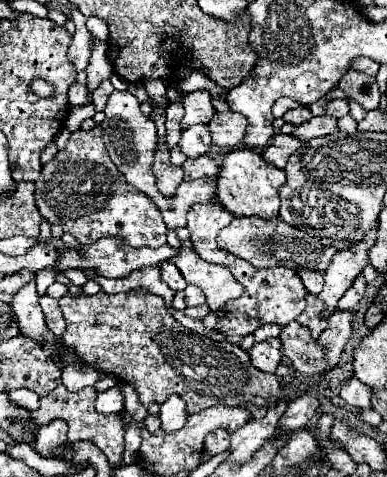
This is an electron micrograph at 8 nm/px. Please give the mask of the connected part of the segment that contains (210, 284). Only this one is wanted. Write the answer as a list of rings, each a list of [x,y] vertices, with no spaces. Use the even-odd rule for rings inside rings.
[[[187,227],[177,229],[176,234],[181,241],[181,250],[169,262],[171,264],[175,262],[175,266],[179,268],[179,272],[183,274],[183,278],[189,284],[193,284],[205,292],[207,306],[213,312],[217,308],[221,308],[221,304],[241,296],[243,288],[237,286],[237,280],[233,278],[229,268],[209,264],[197,256],[197,252],[191,246],[190,233]]]

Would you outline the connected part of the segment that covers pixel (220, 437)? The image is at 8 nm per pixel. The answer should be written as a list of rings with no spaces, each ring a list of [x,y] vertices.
[[[215,430],[215,432],[209,432],[205,436],[205,454],[215,456],[227,448],[229,448],[229,432]]]

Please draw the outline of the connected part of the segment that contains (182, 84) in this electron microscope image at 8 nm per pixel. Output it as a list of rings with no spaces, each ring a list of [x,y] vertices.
[[[192,69],[189,76],[179,82],[179,87],[183,93],[205,89],[214,97],[219,97],[225,91],[222,87],[210,80],[208,76],[195,69]]]

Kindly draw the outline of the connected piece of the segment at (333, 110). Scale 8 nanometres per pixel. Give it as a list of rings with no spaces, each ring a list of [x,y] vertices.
[[[331,100],[329,106],[327,106],[327,114],[329,114],[329,116],[335,116],[335,118],[341,118],[341,116],[349,114],[347,100]]]

